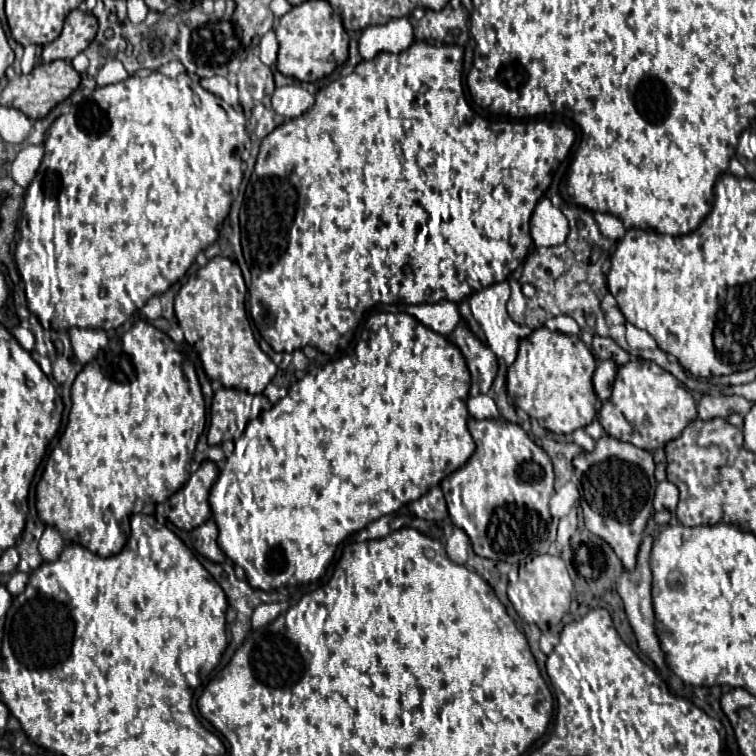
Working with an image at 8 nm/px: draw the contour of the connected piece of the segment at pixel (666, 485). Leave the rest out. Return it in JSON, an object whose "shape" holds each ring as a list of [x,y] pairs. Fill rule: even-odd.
{"shape":[[[672,481],[658,483],[656,495],[654,495],[654,509],[656,511],[662,511],[662,509],[674,511],[676,505],[678,505],[678,493],[680,491],[678,491],[678,487]]]}

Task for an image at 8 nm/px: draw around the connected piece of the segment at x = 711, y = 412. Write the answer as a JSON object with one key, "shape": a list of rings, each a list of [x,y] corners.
{"shape":[[[704,395],[698,403],[698,419],[702,419],[702,421],[710,421],[710,419],[716,419],[716,417],[728,419],[730,413],[746,415],[750,411],[750,407],[752,407],[752,403],[738,397],[738,395],[732,395],[732,397]]]}

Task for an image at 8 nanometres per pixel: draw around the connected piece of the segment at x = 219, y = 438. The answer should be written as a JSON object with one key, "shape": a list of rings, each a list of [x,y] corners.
{"shape":[[[220,388],[212,399],[208,443],[222,445],[229,439],[238,439],[251,420],[271,407],[272,403],[263,394],[251,395],[238,389]]]}

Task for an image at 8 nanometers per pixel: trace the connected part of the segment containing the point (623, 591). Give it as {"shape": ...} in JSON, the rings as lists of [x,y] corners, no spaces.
{"shape":[[[646,535],[640,549],[638,549],[636,567],[632,571],[622,571],[622,575],[618,577],[618,595],[624,601],[624,609],[626,609],[630,625],[632,625],[632,631],[638,639],[640,649],[662,669],[664,667],[664,653],[660,651],[658,637],[654,635],[654,611],[652,611],[652,597],[650,597],[650,585],[652,585],[652,573],[650,573],[650,567],[648,567],[650,549],[652,549],[652,537]]]}

